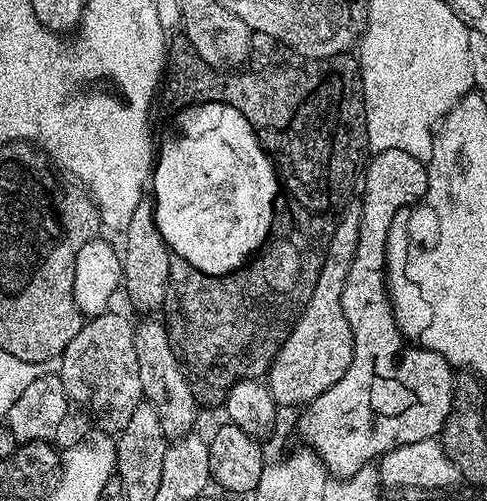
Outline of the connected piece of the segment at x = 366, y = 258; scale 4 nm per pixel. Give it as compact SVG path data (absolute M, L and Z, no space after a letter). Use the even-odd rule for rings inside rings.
M405 150L374 153L361 176L359 245L349 266L349 274L341 294L341 306L353 330L355 356L349 362L349 370L345 370L341 382L329 386L325 394L306 405L302 409L303 417L299 420L302 443L318 452L324 468L335 478L352 476L357 470L378 461L379 457L397 446L409 446L409 442L436 439L445 426L445 418L449 418L449 410L455 397L453 369L447 360L436 352L418 346L407 346L403 352L405 341L398 324L395 323L395 309L391 307L385 279L387 235L395 223L395 217L404 211L403 204L411 204L414 200L422 201L426 195L426 163L413 158L413 154L405 154Z

